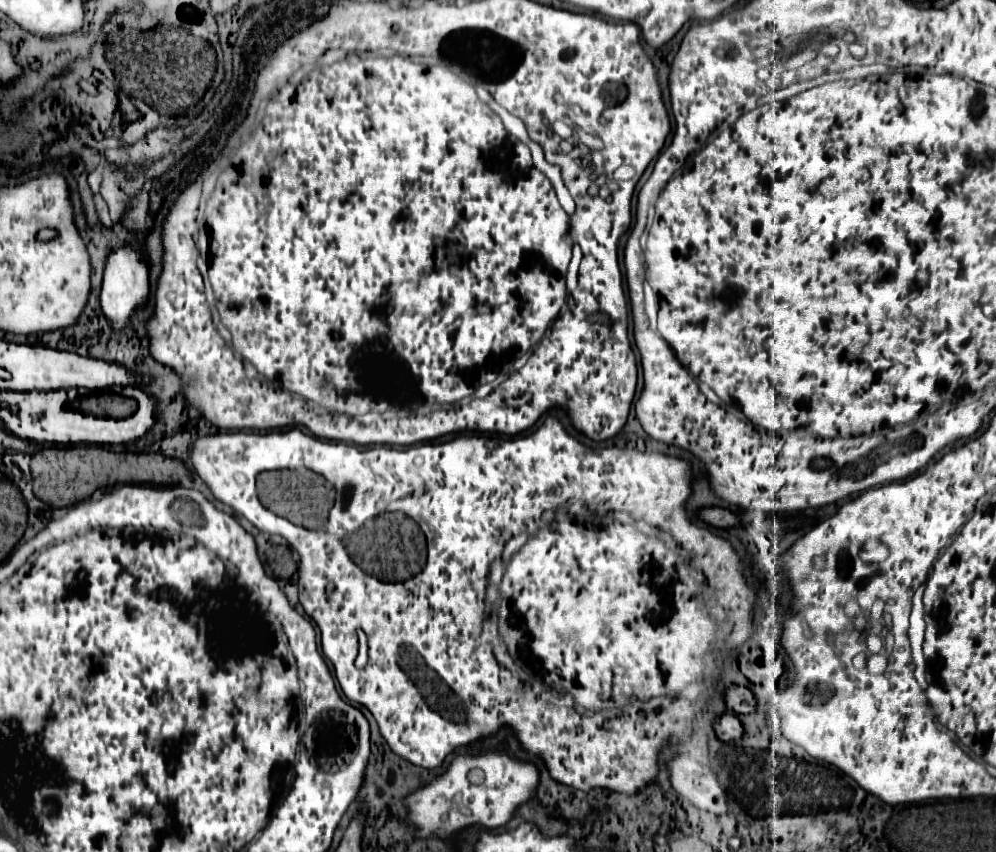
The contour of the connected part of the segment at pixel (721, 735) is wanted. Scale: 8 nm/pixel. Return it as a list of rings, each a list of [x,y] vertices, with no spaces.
[[[733,713],[720,716],[714,725],[717,737],[725,743],[733,742],[744,734],[744,727],[738,717]]]

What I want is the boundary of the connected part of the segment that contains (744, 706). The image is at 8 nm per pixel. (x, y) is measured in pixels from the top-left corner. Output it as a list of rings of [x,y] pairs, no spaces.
[[[730,685],[724,697],[727,708],[735,714],[752,713],[756,706],[756,699],[752,692],[743,686]]]

